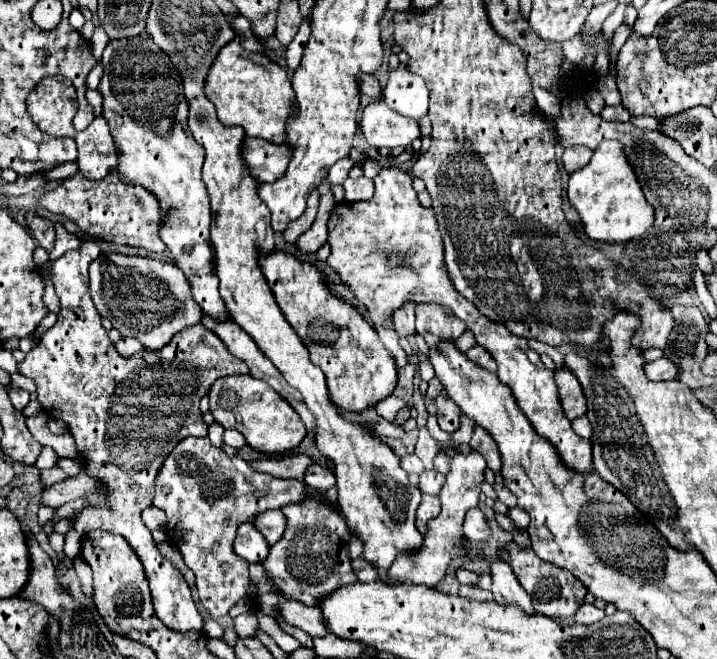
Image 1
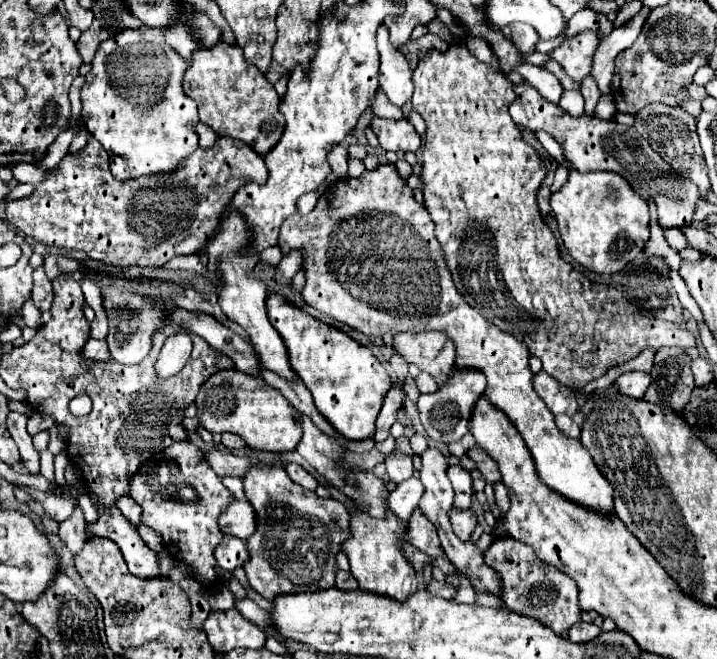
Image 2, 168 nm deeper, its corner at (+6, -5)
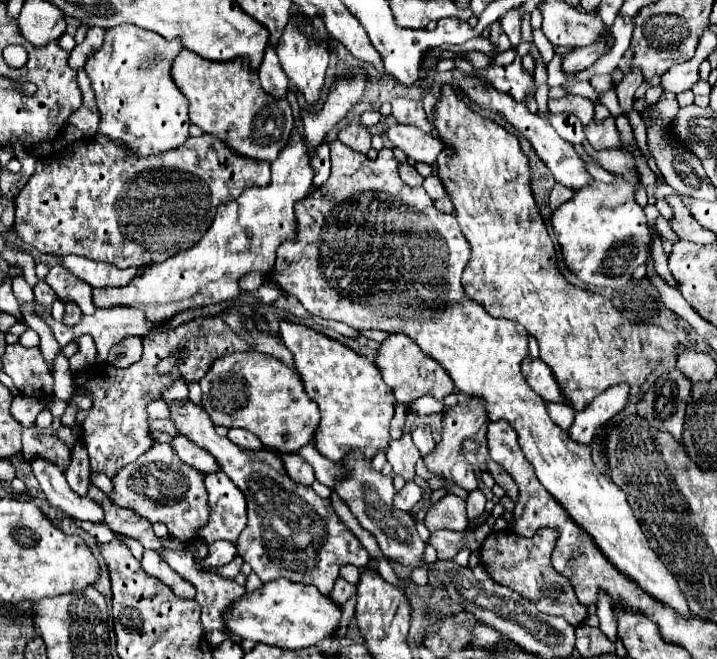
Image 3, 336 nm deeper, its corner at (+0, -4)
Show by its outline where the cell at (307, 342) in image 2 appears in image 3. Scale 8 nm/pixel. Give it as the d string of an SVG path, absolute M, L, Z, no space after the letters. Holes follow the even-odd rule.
M292 322L280 324L280 338L294 356L294 366L302 376L306 394L318 404L322 420L312 438L314 448L328 460L344 460L352 450L360 450L366 460L372 460L390 444L390 420L394 416L394 398L384 386L382 374L374 362L356 354L344 344L326 338L324 334Z

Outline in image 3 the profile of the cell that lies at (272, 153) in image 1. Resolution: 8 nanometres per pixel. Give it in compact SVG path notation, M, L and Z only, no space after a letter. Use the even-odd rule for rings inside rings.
M96 134L94 138L82 138L78 142L72 142L64 150L50 154L46 158L40 158L36 162L34 174L28 178L26 186L14 198L14 206L16 206L16 228L14 230L28 246L34 246L40 252L48 252L48 254L56 254L56 256L76 254L76 256L84 256L88 260L108 262L116 268L132 268L132 266L138 268L148 262L164 262L166 258L172 258L174 254L188 250L206 234L206 230L210 228L210 224L214 220L216 208L220 204L234 200L244 188L268 186L268 184L270 184L270 164L268 162L256 162L250 158L242 158L236 152L232 152L226 144L222 144L218 138L212 138L210 134L202 134L198 138L188 138L182 146L168 150L166 154L158 154L158 156L150 156L150 158L134 158L134 154L128 154L128 150L126 150L126 146L122 146L122 142L114 142L112 138L102 138L102 134Z

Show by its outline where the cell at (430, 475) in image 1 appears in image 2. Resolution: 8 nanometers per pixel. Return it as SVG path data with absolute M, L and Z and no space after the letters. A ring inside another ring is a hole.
M410 477L404 483L400 483L390 495L388 495L388 505L390 509L404 521L408 521L410 513L414 511L414 507L418 505L418 501L424 495L424 485L420 483L420 479Z

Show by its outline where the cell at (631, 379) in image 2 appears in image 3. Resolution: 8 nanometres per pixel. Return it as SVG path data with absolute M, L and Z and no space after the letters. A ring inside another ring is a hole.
M628 384L608 388L606 392L596 396L586 410L576 412L574 424L568 428L568 436L574 442L590 444L594 440L596 428L606 424L616 412L620 412L626 406L628 398Z

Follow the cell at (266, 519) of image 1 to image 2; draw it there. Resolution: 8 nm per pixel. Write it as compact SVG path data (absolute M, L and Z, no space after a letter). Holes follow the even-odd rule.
M232 499L226 513L220 517L220 529L224 535L248 539L248 535L256 531L256 513L252 511L252 505L246 499Z

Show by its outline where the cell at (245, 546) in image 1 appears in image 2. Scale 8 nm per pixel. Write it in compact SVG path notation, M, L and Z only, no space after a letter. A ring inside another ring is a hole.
M226 535L222 539L222 543L216 547L214 555L216 555L218 565L224 571L234 573L238 567L244 567L244 563L248 561L248 547L246 547L246 541Z

